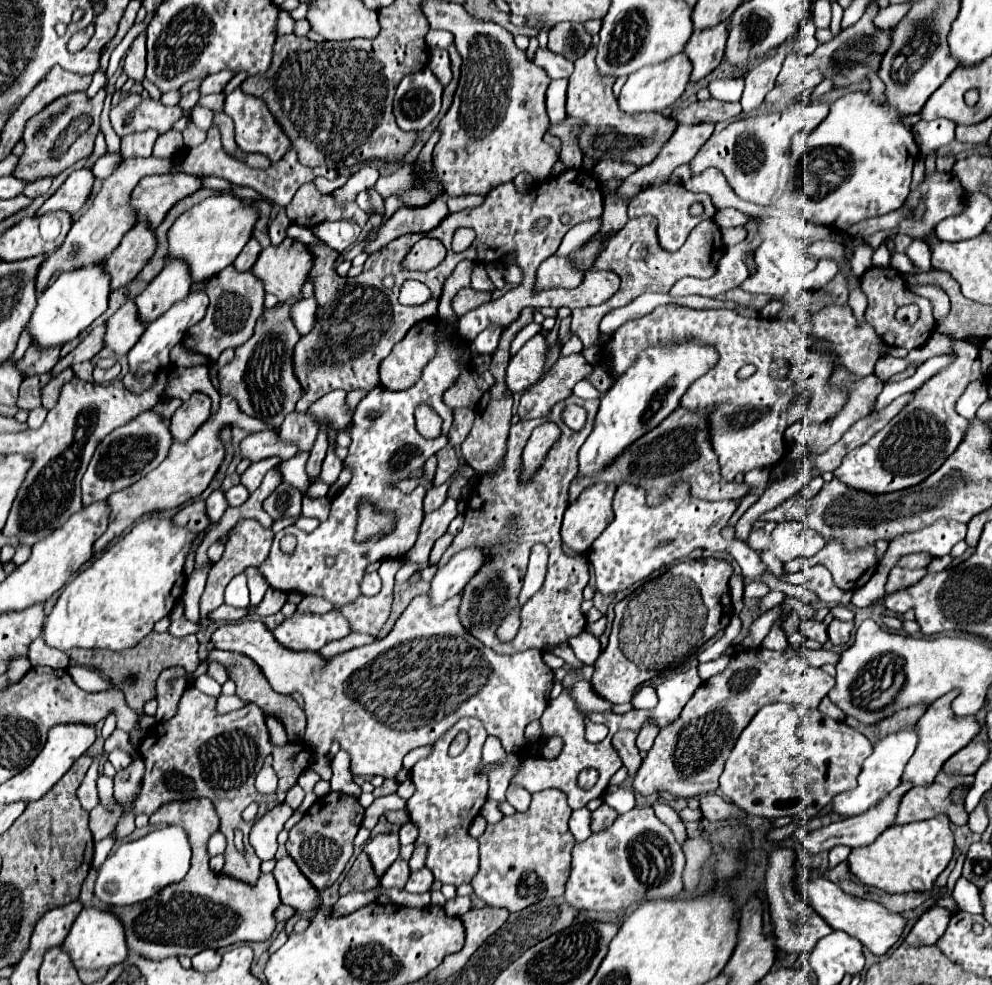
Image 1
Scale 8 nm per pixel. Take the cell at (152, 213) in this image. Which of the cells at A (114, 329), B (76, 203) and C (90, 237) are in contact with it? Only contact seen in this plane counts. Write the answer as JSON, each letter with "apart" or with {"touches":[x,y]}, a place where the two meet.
{"A":"apart","B":"apart","C":{"touches":[135,187]}}

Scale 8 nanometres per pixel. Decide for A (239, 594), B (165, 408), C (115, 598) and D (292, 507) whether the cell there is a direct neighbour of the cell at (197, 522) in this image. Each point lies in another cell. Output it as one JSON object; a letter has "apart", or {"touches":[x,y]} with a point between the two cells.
{"A":"apart","B":"apart","C":{"touches":[185,528]},"D":"apart"}

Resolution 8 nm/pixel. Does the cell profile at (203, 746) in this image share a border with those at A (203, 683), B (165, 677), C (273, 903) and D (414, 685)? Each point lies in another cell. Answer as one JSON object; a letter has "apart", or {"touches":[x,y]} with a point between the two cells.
{"A":{"touches":[201,691]},"B":{"touches":[177,706]},"C":{"touches":[194,798]},"D":{"touches":[308,746]}}

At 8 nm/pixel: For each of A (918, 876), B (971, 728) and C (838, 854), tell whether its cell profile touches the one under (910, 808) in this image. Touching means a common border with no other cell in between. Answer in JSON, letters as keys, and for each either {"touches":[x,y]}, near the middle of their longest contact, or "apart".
{"A":{"touches":[925,819]},"B":{"touches":[931,783]},"C":"apart"}

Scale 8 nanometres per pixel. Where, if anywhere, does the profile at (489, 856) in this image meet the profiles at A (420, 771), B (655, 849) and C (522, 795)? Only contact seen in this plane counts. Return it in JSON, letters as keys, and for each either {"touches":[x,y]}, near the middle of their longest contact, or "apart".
{"A":{"touches":[478,860]},"B":{"touches":[570,868]},"C":{"touches":[528,806]}}

